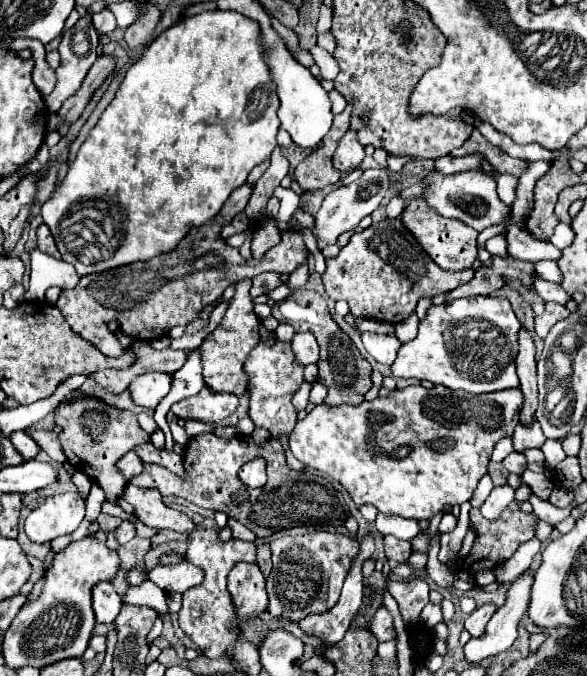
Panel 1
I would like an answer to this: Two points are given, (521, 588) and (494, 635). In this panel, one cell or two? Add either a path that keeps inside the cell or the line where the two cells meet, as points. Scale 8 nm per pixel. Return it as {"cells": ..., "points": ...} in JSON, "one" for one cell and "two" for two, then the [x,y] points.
{"cells":"one","points":[[511,615]]}

